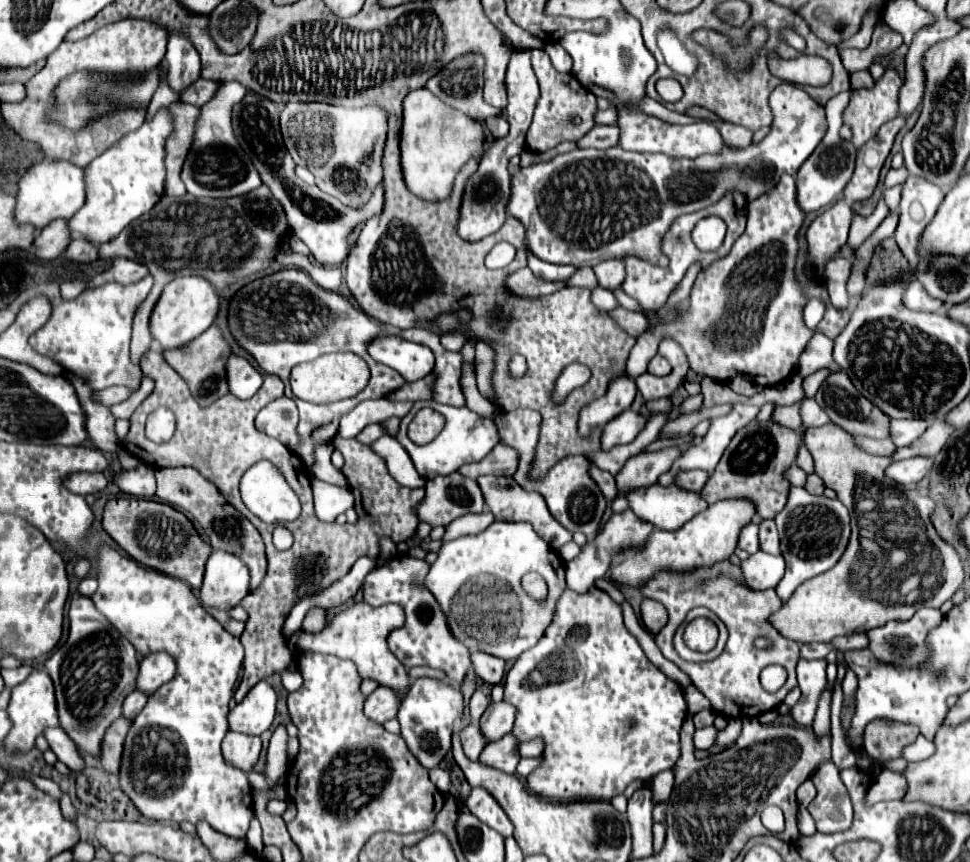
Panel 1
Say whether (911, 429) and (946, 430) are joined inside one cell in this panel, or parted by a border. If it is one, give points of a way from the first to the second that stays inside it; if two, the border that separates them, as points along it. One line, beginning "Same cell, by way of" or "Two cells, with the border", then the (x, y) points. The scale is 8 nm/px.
Two cells, with the border (896, 448), (908, 447), (909, 445), (911, 445), (913, 441), (916, 441), (927, 430), (929, 423)

